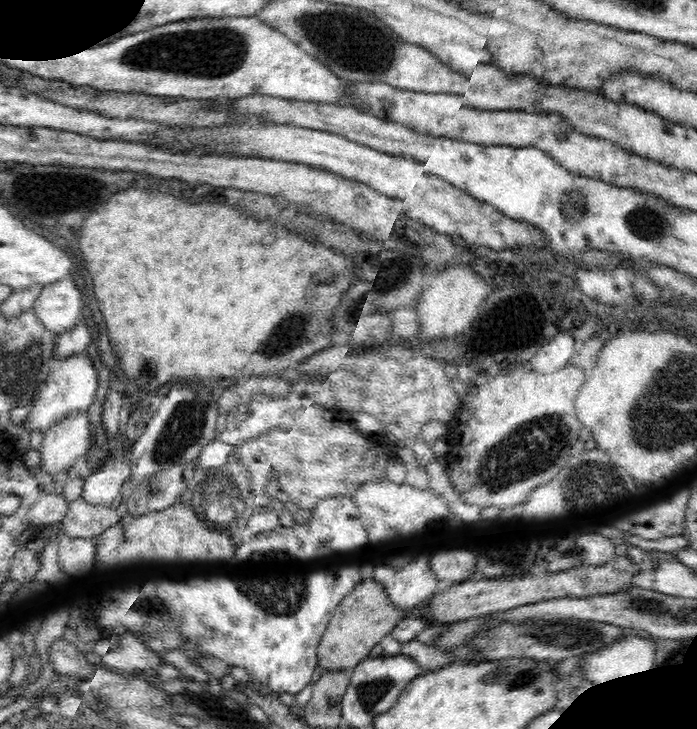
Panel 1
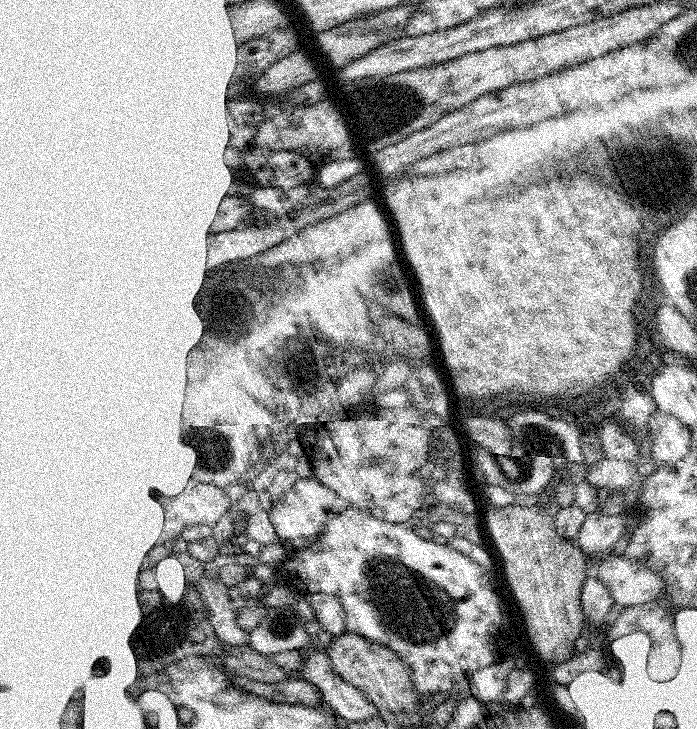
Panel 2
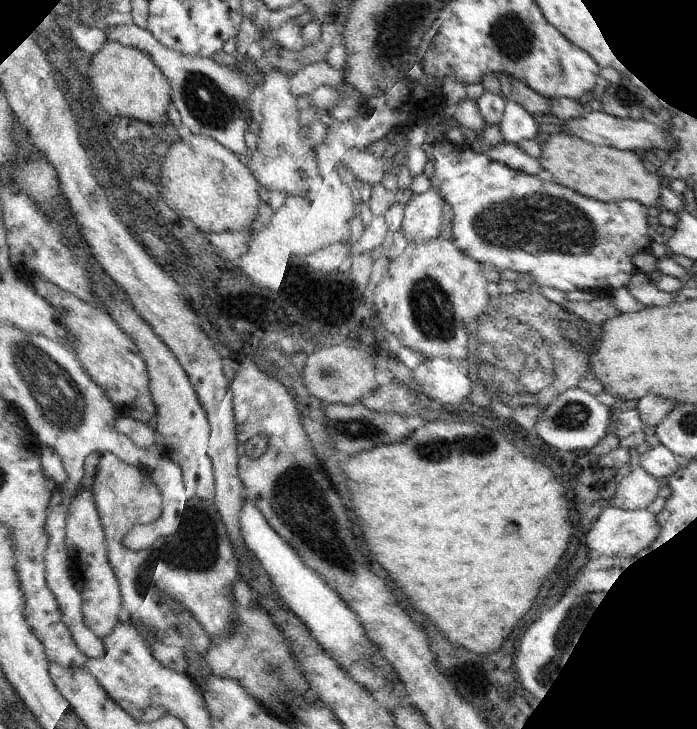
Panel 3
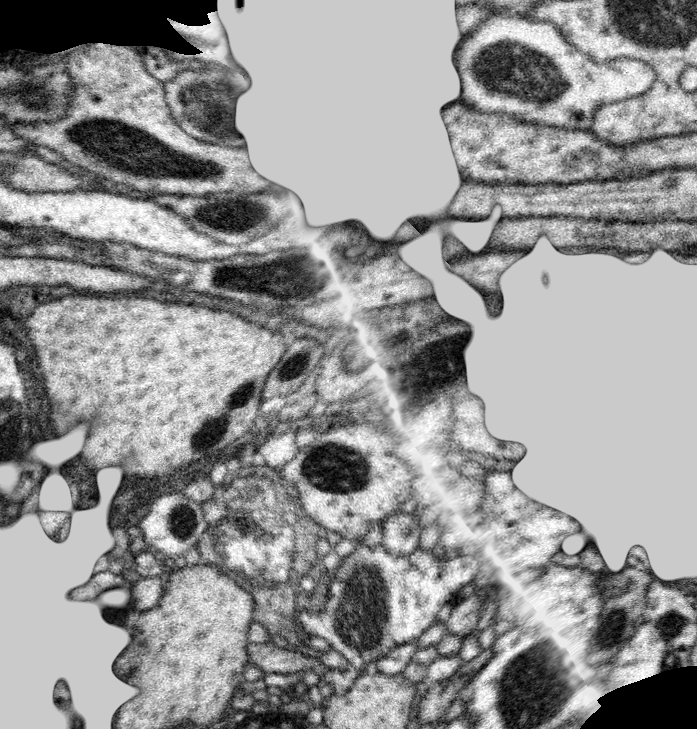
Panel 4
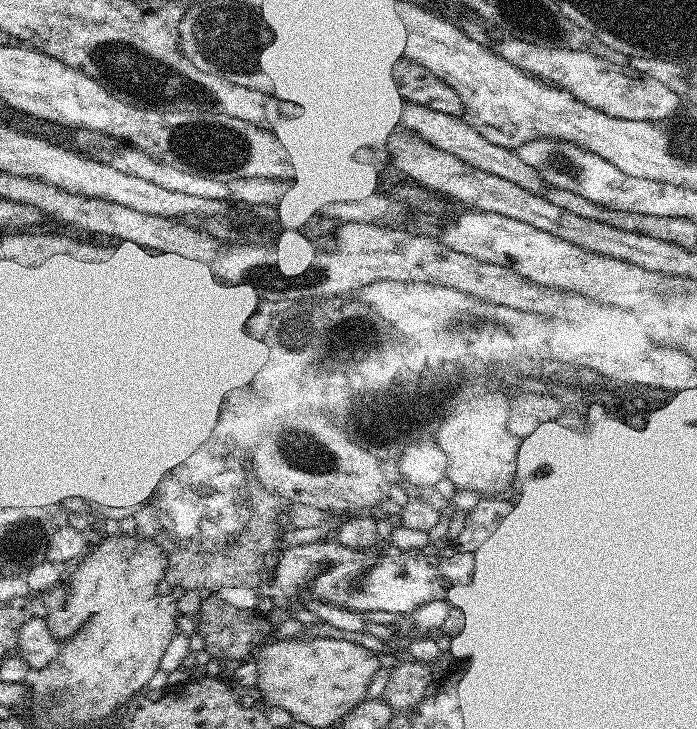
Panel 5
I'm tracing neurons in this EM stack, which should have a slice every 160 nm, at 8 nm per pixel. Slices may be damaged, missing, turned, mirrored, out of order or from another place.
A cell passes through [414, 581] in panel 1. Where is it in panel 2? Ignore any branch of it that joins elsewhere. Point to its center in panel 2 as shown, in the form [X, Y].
[352, 705]

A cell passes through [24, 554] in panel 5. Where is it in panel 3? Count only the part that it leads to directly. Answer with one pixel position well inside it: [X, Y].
[687, 431]

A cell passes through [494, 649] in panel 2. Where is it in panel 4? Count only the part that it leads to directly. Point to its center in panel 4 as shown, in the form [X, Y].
[378, 601]

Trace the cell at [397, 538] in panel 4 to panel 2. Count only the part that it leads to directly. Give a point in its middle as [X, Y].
[303, 511]

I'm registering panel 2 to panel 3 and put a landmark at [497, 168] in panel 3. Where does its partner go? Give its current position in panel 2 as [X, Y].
[330, 601]

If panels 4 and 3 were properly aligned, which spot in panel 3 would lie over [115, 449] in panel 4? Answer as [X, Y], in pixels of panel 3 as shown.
[559, 509]

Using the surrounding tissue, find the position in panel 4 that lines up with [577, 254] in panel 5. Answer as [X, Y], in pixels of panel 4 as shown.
[571, 172]

